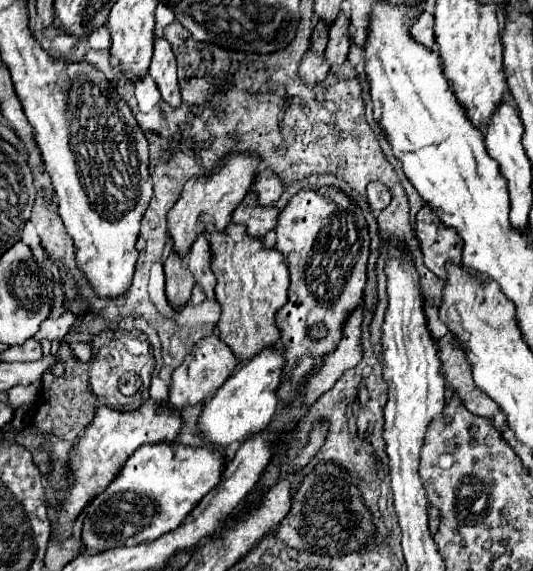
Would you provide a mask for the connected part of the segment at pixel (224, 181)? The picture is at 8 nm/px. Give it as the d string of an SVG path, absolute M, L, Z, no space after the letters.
M230 153L224 159L224 167L216 169L214 173L198 179L190 179L176 205L168 211L168 237L172 239L174 253L178 257L188 257L192 243L198 239L198 233L206 231L206 225L214 225L218 231L224 231L224 227L230 223L232 211L238 207L238 203L244 199L244 195L250 191L250 185L254 181L254 173L258 167L258 159L248 153Z

